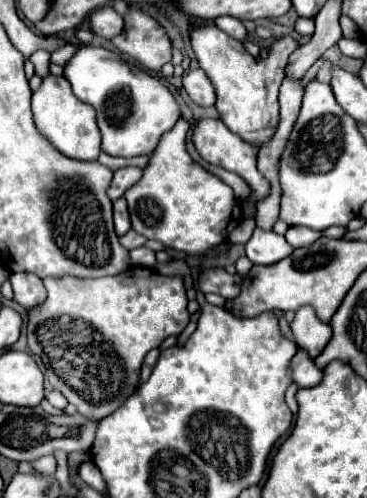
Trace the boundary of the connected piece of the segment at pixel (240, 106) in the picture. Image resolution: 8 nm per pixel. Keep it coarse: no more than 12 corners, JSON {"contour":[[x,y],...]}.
{"contour":[[215,24],[189,36],[227,128],[261,146],[299,44],[257,60]]}

